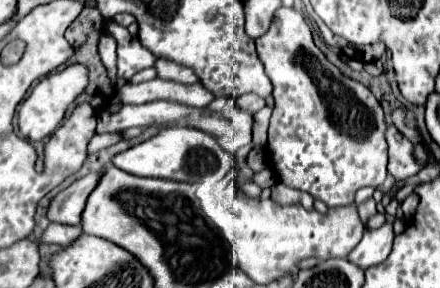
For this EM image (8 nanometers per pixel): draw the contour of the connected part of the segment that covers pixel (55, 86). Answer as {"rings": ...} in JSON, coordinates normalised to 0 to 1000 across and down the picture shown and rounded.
{"rings":[[[161,222],[139,250],[120,250],[116,271],[98,271],[70,319],[70,333],[48,361],[43,382],[43,451],[57,479],[70,493],[98,486],[125,458],[125,444],[148,410],[152,382],[166,368],[166,354],[193,326],[202,299],[202,243],[189,222]]]}

